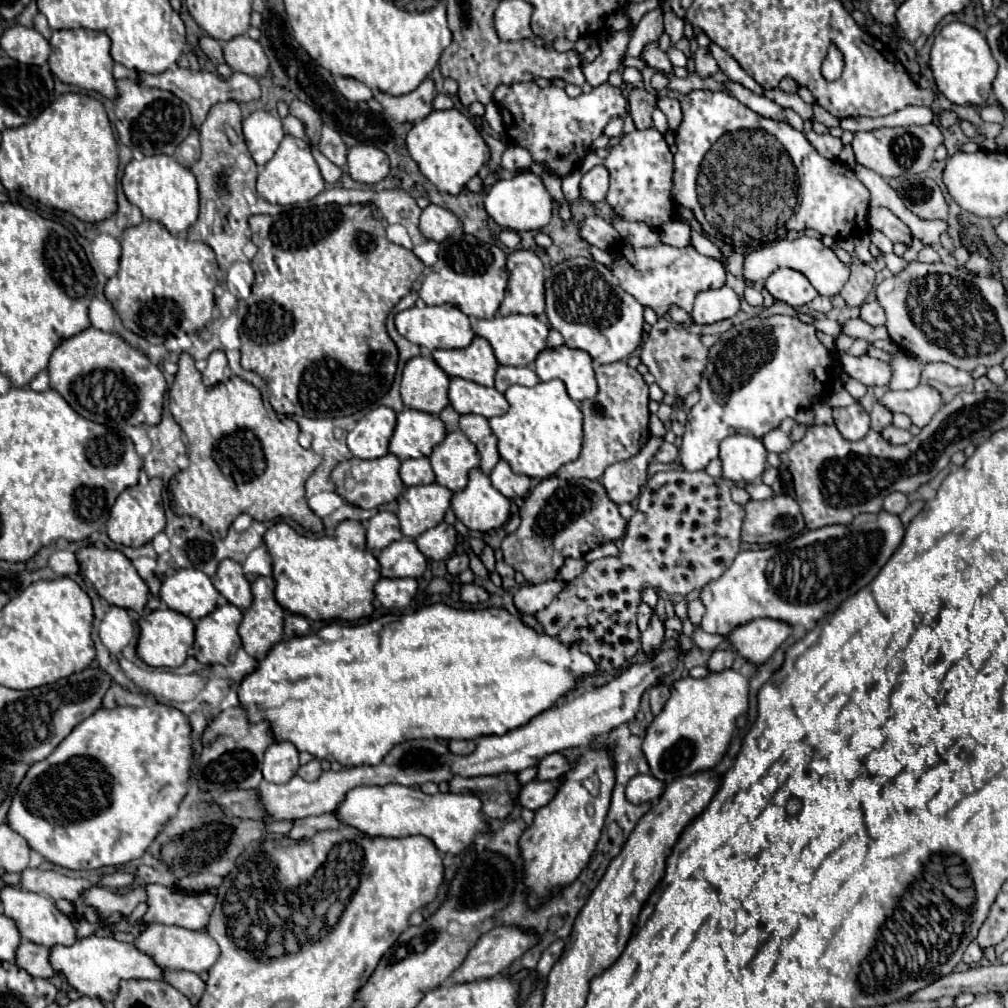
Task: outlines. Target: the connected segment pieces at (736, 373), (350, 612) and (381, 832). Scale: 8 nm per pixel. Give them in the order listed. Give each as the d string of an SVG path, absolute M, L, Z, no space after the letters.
M788 315L750 317L742 323L736 323L732 329L722 333L718 341L708 349L708 361L698 385L700 401L688 413L686 433L680 447L680 463L686 471L706 469L710 459L718 457L718 445L724 437L744 433L762 439L772 429L778 429L786 417L796 417L800 409L808 409L814 407L814 403L824 401L838 379L834 371L836 365L838 363L832 351L826 349L818 339L818 331L814 325L800 323L798 319Z
M342 521L332 537L304 537L286 523L274 523L264 543L272 555L276 601L288 613L314 621L358 621L374 611L374 585L380 579L380 563L366 547L366 529L358 521Z
M398 783L386 787L356 787L348 791L344 803L336 809L336 815L370 837L424 835L432 839L440 851L452 855L466 851L474 843L476 835L490 833L490 823L482 817L482 801L476 795L426 795L416 787L402 787Z

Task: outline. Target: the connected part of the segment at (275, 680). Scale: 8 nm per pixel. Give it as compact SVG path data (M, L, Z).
M442 603L436 605L423 606L416 610L416 613L405 615L382 615L378 619L358 623L358 625L340 625L340 623L330 623L324 625L320 631L310 633L306 637L294 637L294 639L284 639L276 647L270 649L264 661L258 663L258 669L250 673L238 687L238 697L240 705L248 711L248 717L252 723L258 723L262 719L272 723L272 735L276 741L290 741L296 745L296 749L302 753L310 753L316 759L328 759L328 761L340 761L346 767L354 765L378 765L382 759L390 753L390 749L398 743L404 743L406 739L476 739L482 735L504 735L516 727L526 725L530 719L536 715L544 713L546 709L554 707L558 701L566 699L578 679L586 675L594 675L598 671L598 663L586 653L580 651L578 643L566 645L560 643L558 639L538 633L532 627L524 625L518 615L508 613L506 609L455 609Z

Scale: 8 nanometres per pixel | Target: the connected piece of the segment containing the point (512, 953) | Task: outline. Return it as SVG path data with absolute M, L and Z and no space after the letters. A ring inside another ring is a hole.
M494 927L488 933L478 937L478 943L474 943L474 947L470 949L470 955L466 955L466 963L462 963L462 967L458 967L458 971L454 971L454 975L450 975L450 977L456 983L472 983L472 981L500 975L518 957L522 957L524 951L528 951L534 943L538 943L538 935L524 933L518 927Z

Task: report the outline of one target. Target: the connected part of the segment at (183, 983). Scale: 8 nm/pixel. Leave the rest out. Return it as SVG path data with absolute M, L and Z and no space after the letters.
M166 971L164 979L166 979L166 983L170 983L178 991L182 991L182 995L186 995L192 1005L198 1005L200 997L204 995L206 983L196 973L190 973L190 971Z

